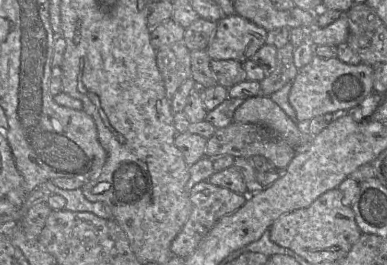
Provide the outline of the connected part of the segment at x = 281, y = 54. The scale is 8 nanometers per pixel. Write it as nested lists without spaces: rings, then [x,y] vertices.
[[[290,43],[277,48],[274,71],[260,81],[261,95],[271,96],[295,79],[299,69],[294,64],[294,49],[295,46]]]

